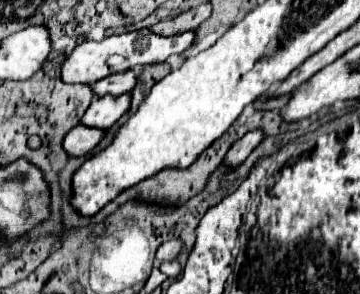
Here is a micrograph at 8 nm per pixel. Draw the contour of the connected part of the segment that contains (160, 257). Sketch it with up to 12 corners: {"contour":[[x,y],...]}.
{"contour":[[180,240],[164,242],[156,264],[174,260],[182,252]]}

